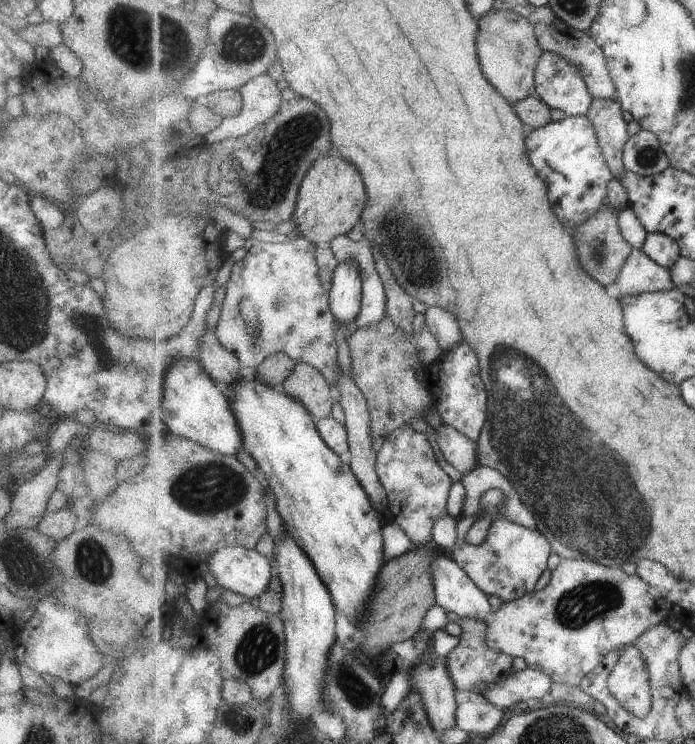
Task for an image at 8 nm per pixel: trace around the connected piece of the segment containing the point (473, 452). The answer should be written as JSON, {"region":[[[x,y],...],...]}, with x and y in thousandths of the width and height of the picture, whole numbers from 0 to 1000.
{"region":[[[640,570],[627,578],[627,591],[633,603],[632,610],[665,638],[673,638],[688,628],[689,597]]]}

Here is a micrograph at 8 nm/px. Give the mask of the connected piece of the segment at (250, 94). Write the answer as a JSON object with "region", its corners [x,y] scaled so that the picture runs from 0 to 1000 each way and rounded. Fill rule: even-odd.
{"region":[[[384,99],[358,108],[345,121],[350,148],[334,159],[325,159],[306,177],[294,184],[295,188],[306,192],[353,183],[370,169],[383,167],[404,148],[404,121],[404,116]]]}

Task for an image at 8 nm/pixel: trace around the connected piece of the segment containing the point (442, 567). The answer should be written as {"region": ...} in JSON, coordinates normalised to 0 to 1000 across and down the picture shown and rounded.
{"region":[[[632,747],[620,761],[620,769],[626,778],[629,809],[645,820],[653,832],[701,831],[706,820],[702,798],[678,780],[655,751]]]}

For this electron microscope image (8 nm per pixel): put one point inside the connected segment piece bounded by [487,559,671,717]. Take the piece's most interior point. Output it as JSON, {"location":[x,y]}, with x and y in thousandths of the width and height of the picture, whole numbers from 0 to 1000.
{"location":[846,820]}

